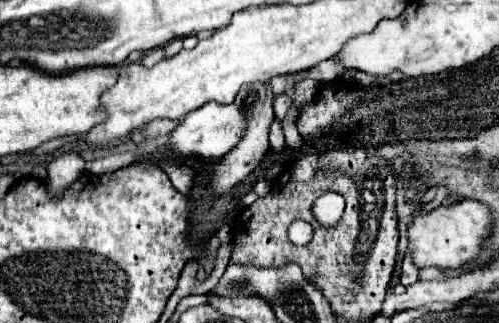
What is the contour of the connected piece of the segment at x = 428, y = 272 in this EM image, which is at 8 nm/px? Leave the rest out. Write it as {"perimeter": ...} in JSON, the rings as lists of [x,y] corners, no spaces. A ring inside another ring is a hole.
{"perimeter":[[[423,268],[419,270],[419,280],[447,280],[449,276],[439,268]]]}

